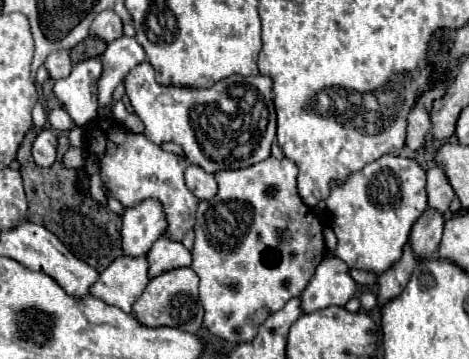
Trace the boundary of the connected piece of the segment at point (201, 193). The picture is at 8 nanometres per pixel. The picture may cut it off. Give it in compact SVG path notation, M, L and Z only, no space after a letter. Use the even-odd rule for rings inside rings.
M188 165L186 167L186 185L188 189L198 197L198 199L212 199L216 195L216 179L212 173L206 173L202 167L198 165Z

